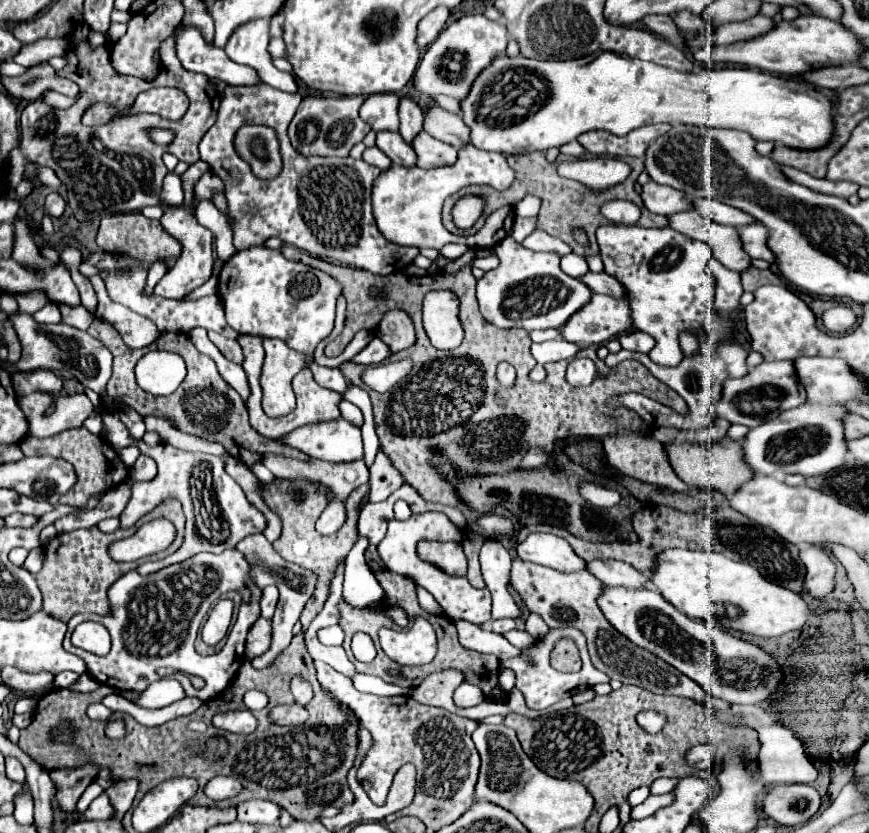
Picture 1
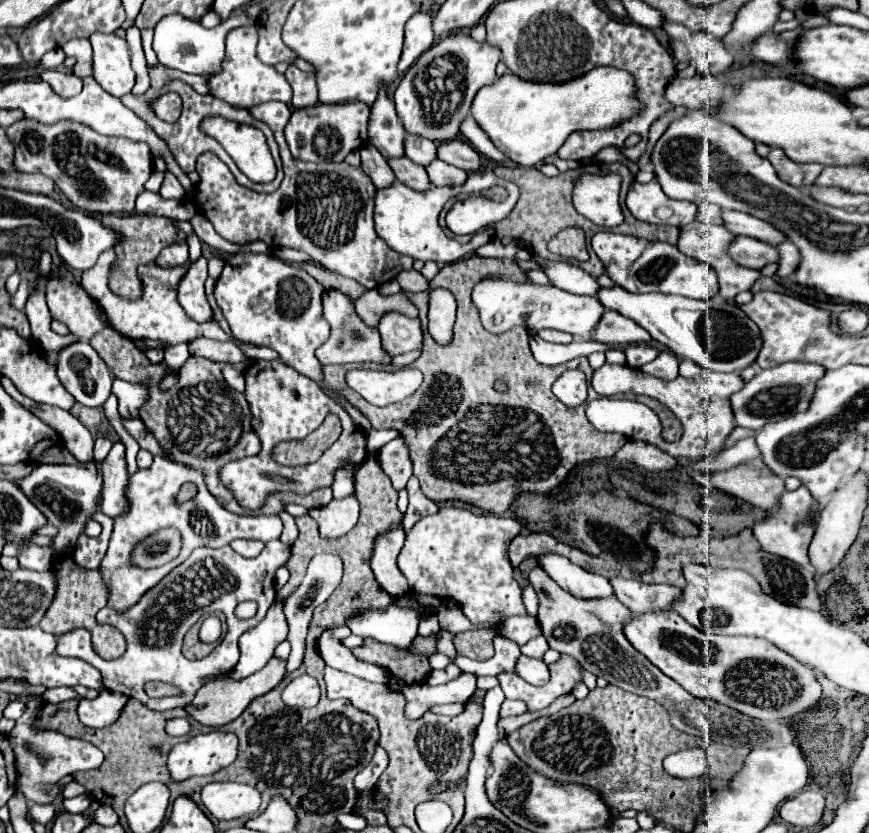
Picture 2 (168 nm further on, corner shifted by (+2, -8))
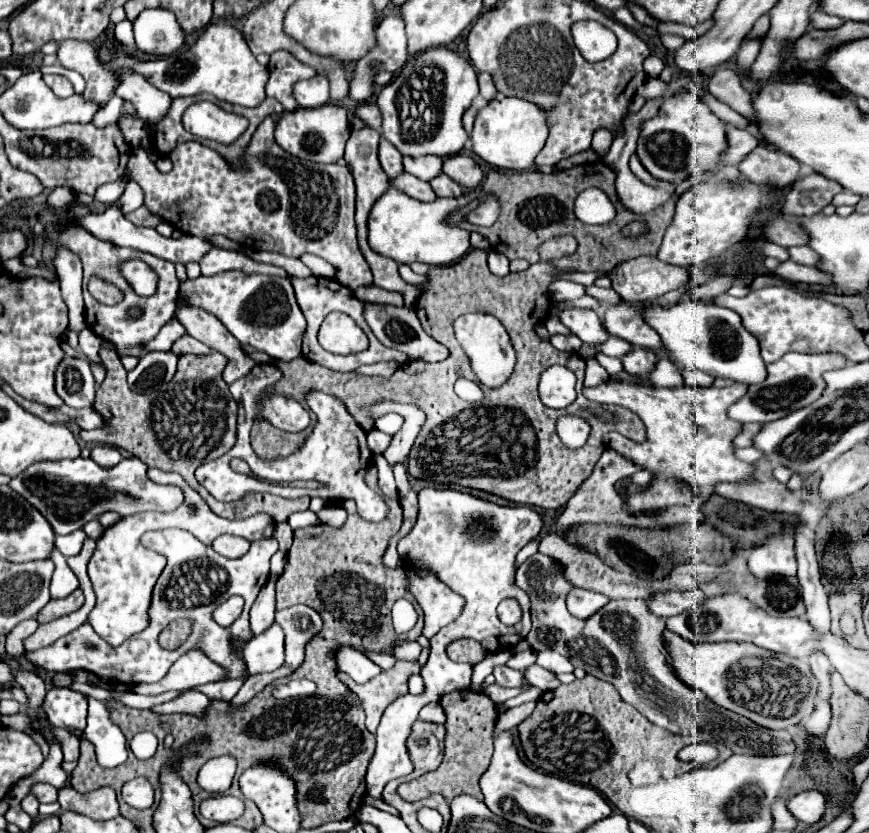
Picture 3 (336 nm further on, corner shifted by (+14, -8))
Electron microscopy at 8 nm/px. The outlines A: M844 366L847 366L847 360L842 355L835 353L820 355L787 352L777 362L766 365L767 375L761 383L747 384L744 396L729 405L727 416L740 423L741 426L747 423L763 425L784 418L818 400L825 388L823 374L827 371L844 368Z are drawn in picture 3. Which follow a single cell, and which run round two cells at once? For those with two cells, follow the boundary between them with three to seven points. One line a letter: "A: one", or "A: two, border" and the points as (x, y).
A: one

